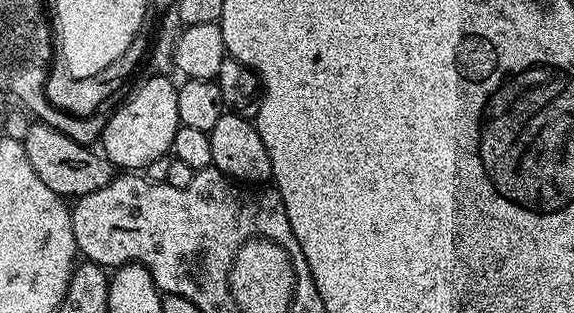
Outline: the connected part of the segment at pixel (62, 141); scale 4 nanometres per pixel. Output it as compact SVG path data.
M45 124L31 125L24 141L28 152L28 164L52 188L52 192L62 195L66 200L77 200L83 194L96 192L96 188L104 188L116 176L115 167L97 149L81 146L76 140L64 136L59 130L53 130Z

